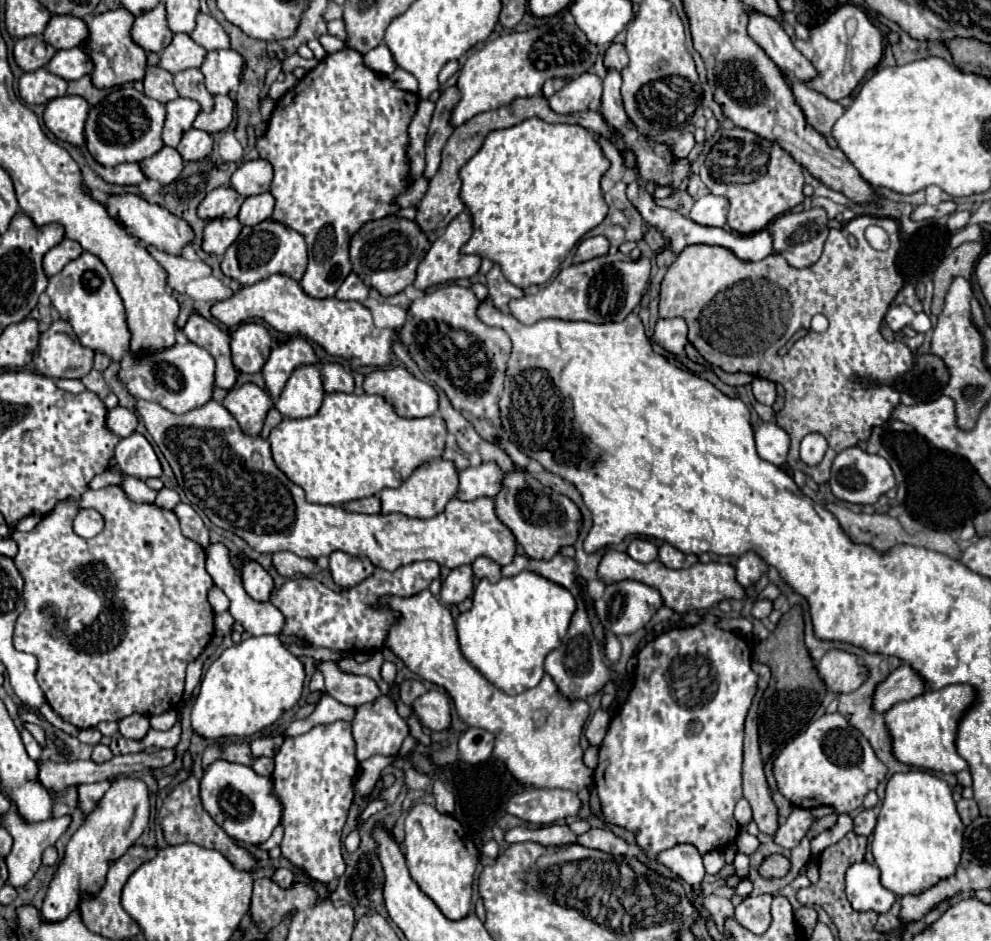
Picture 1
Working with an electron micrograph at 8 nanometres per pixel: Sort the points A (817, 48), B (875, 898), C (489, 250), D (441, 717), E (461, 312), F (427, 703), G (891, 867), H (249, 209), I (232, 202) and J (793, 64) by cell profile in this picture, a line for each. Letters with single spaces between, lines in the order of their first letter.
A
B
C
D F
E
G
H
I
J

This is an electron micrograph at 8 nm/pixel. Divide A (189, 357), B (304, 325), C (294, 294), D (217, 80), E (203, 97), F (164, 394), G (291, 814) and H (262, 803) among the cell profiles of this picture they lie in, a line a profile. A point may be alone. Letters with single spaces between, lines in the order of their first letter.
A F
B C
D
E
G
H

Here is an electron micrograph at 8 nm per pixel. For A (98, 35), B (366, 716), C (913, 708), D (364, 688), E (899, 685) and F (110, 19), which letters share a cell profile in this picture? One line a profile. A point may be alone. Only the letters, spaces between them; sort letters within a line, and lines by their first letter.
A F
B
C
D
E

